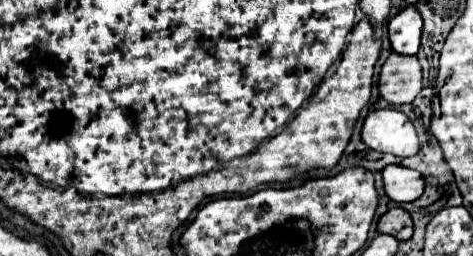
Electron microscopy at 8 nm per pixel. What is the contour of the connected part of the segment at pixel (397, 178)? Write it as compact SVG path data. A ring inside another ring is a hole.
M386 166L382 170L384 190L394 202L414 202L424 192L424 178L420 172L404 166Z

